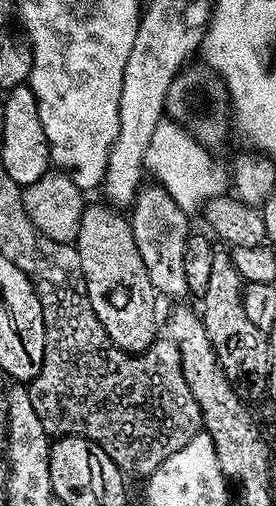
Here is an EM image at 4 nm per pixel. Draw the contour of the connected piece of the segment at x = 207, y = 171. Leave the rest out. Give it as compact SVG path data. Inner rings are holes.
M162 121L150 137L150 145L144 157L145 172L151 173L156 163L160 163L158 183L174 197L176 204L189 213L199 212L211 198L223 195L228 189L228 175L220 167L212 164L213 152L204 144L196 142L179 123Z

